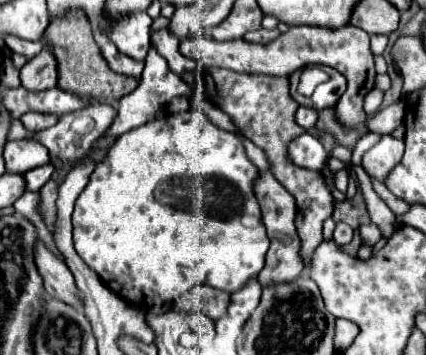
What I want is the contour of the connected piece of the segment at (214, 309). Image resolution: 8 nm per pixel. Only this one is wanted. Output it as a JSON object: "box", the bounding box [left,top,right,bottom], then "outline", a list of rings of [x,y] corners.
{"box":[188,285,230,319],"outline":[[[198,285],[194,287],[190,293],[188,293],[190,301],[194,301],[194,309],[196,311],[202,311],[206,313],[210,319],[220,319],[226,309],[228,309],[228,303],[230,303],[230,293],[224,293],[224,291],[218,291],[214,287],[208,287],[208,285]]]}

